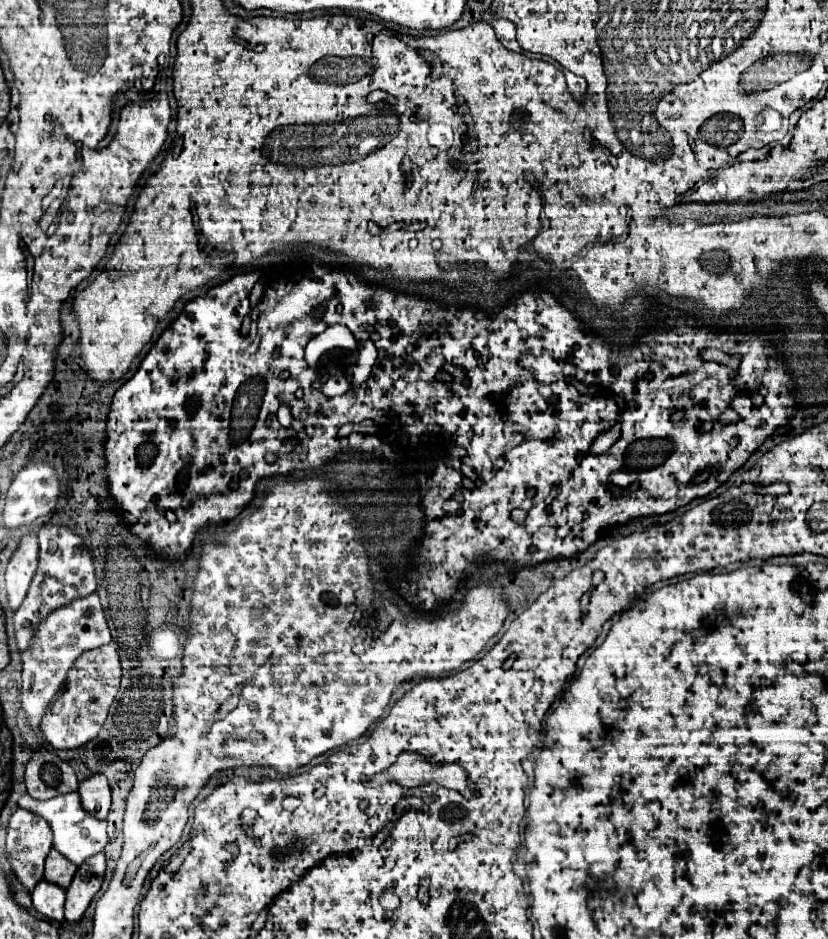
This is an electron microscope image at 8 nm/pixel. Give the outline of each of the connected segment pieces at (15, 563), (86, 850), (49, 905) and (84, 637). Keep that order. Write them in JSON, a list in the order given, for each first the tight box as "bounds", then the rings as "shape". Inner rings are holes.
[{"bounds":[6,533,38,611],"shape":[[[28,533],[20,539],[18,549],[12,553],[6,569],[8,601],[14,611],[26,597],[26,591],[36,571],[36,563],[38,563],[38,537],[36,533]]]},{"bounds":[18,793,108,865],"shape":[[[68,793],[68,795],[60,795],[48,801],[38,801],[38,799],[30,799],[28,795],[24,795],[18,803],[18,807],[32,811],[34,815],[42,815],[50,829],[54,831],[54,847],[72,863],[82,865],[88,857],[104,851],[108,837],[106,837],[106,819],[94,819],[94,815],[88,815],[80,803],[80,795],[78,793]]]},{"bounds":[32,879,64,921],"shape":[[[40,879],[40,883],[32,891],[32,905],[38,913],[46,915],[52,921],[64,919],[64,887],[58,887],[56,883],[46,883],[46,879]]]},{"bounds":[20,591,112,731],"shape":[[[96,591],[82,599],[70,601],[66,607],[58,607],[46,619],[42,619],[42,623],[34,631],[34,639],[30,647],[26,649],[26,655],[22,655],[24,671],[22,671],[20,697],[22,697],[22,709],[26,711],[26,717],[28,717],[28,725],[34,731],[40,731],[38,727],[40,727],[44,709],[48,707],[52,697],[58,693],[58,689],[66,681],[66,673],[76,661],[76,657],[80,657],[84,651],[90,651],[94,647],[108,643],[110,639],[112,639],[110,629],[106,625],[104,609],[100,605],[100,597]]]}]

